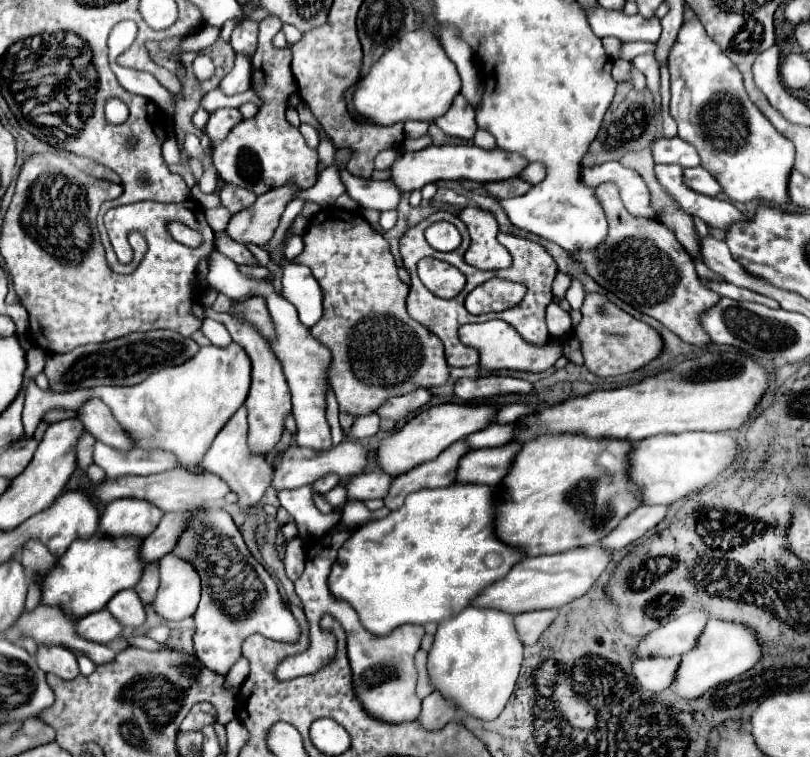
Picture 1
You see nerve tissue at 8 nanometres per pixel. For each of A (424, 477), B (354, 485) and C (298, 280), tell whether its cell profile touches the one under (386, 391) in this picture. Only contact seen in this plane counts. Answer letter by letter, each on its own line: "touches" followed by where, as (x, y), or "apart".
A: apart
B: apart
C: touches (318, 286)

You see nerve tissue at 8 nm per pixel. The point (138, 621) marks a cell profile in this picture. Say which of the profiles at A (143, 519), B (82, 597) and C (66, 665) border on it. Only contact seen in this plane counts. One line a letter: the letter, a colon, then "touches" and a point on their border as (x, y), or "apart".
A: apart
B: touches (116, 593)
C: apart

